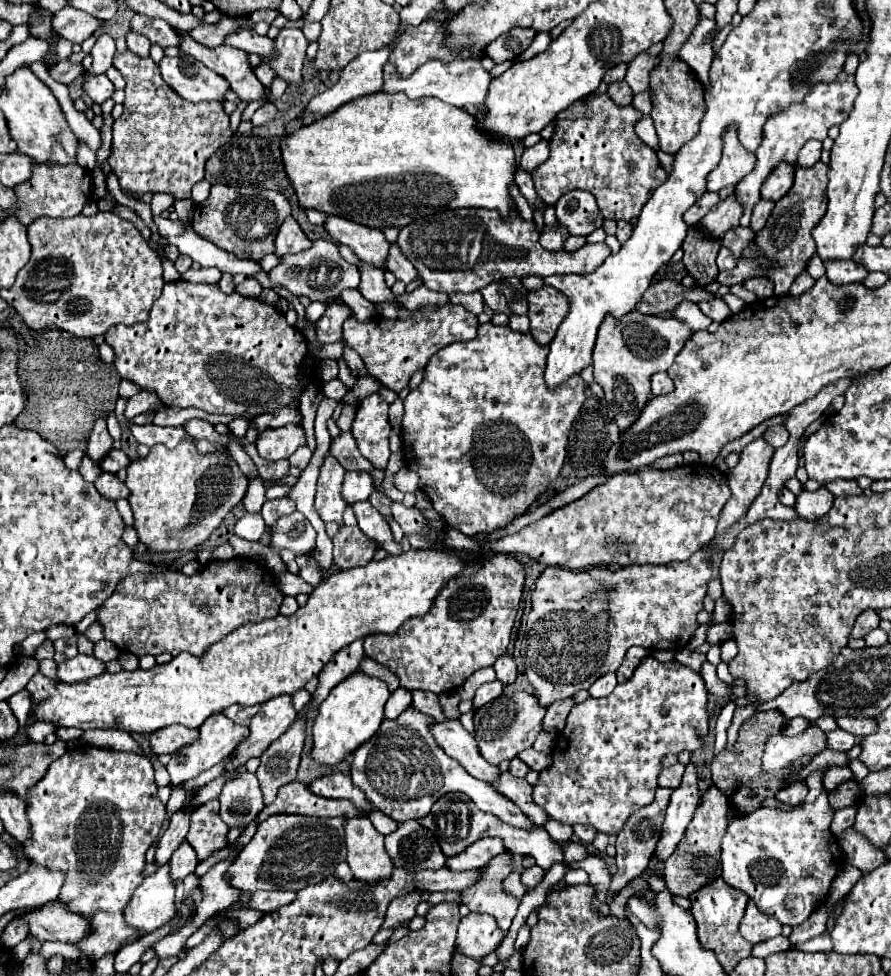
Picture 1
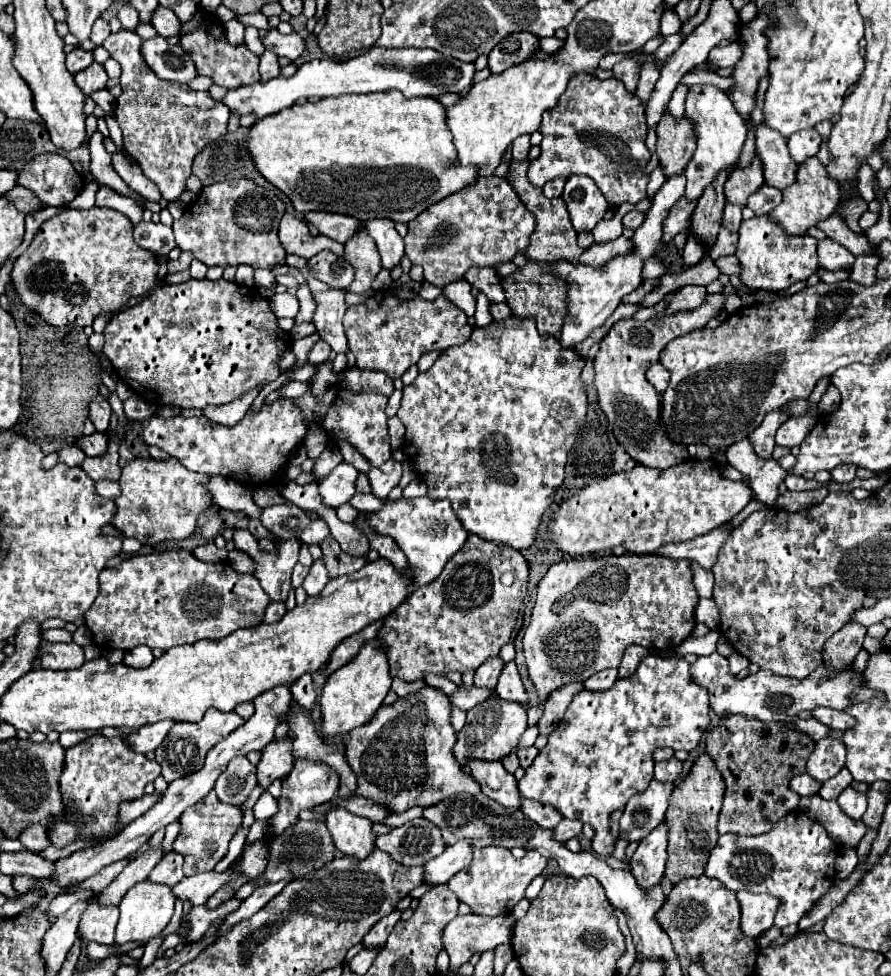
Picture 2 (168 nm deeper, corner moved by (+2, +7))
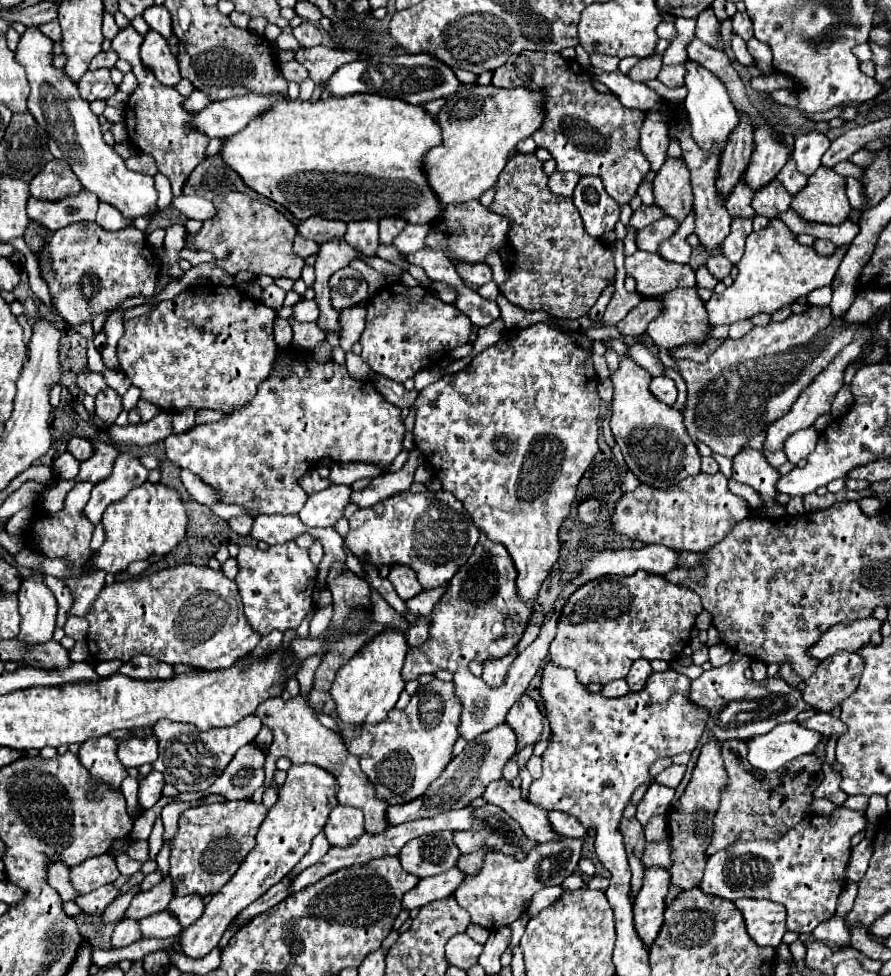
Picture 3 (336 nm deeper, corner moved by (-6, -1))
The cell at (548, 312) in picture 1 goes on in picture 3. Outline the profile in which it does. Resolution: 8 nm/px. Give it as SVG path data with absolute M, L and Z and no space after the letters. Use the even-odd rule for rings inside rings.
M517 153L517 155L509 157L509 161L507 161L503 173L499 175L499 179L497 179L497 183L495 183L495 199L493 199L493 203L489 205L489 211L499 213L499 215L503 215L503 217L509 219L511 229L509 229L509 233L507 233L507 247L511 247L511 251L513 251L513 255L515 255L515 263L511 265L509 279L507 279L503 285L499 285L499 291L501 291L501 295L505 295L513 305L523 307L525 311L539 311L539 309L541 309L541 311L547 311L547 313L553 315L553 317L579 319L579 317L585 317L587 311L595 305L595 301L599 299L599 295L603 293L603 289L605 289L605 285L607 285L607 279L609 279L609 283L611 283L611 279L615 277L615 259L613 259L613 251L611 251L611 245L609 245L609 243L605 243L603 239L591 237L591 235L585 231L583 221L581 221L581 215L579 215L577 207L573 205L573 199L571 199L571 197L557 197L557 195L553 195L553 193L549 191L549 187L547 187L547 181L549 181L549 175L545 175L543 163L535 157L535 153L527 153L527 155L525 155L525 153Z

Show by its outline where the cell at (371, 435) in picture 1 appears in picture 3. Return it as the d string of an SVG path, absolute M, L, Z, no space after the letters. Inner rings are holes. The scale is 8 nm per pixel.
M277 349L277 359L273 363L273 371L271 375L259 385L259 391L257 395L251 399L251 403L243 405L241 409L237 411L231 411L227 417L215 421L215 423L205 423L205 425L195 425L191 431L185 431L181 435L169 435L163 443L165 443L165 451L167 451L167 459L171 459L173 463L177 463L181 469L189 469L193 471L195 475L199 475L203 479L203 483L207 483L209 487L213 487L219 497L221 497L221 503L229 503L229 505L241 505L249 511L251 517L257 517L261 513L297 513L301 511L303 503L307 501L307 493L299 487L299 477L313 469L323 457L335 461L335 463L349 463L349 461L363 461L363 463L377 463L383 467L383 471L387 471L387 467L393 463L393 459L401 453L401 443L403 443L403 435L405 435L405 425L403 425L403 419L401 419L401 409L387 403L383 399L383 395L375 389L373 381L369 379L353 379L349 377L347 373L347 367L345 365L339 365L335 361L325 361L325 363L317 363L313 353L309 351L299 351L299 349ZM283 353L289 353L293 355L293 363L289 369L283 369L281 367L281 355Z

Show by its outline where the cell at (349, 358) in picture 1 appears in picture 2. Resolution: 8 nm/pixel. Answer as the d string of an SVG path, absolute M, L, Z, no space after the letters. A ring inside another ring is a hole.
M325 291L315 293L317 311L313 317L313 325L317 327L323 341L331 345L335 353L347 353L347 337L343 331L343 315L345 315L345 295L341 291Z

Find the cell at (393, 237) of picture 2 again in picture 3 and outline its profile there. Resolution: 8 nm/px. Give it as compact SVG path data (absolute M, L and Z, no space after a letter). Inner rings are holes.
M383 217L383 219L379 219L381 243L393 243L393 239L403 231L403 227L405 227L403 217Z

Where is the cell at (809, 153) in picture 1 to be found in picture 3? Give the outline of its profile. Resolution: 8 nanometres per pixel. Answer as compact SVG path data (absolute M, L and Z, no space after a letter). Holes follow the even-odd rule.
M805 133L795 137L793 159L797 163L797 171L805 177L811 177L821 165L823 153L829 149L829 139L823 133Z

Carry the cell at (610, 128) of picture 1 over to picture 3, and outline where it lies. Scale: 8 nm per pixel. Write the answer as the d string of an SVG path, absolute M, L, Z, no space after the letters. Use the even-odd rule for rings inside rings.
M521 51L519 55L509 57L503 67L493 71L491 85L541 91L545 97L543 125L531 137L537 147L543 147L553 155L557 171L601 177L607 193L619 205L633 199L649 171L647 159L643 159L643 153L639 151L639 127L643 123L641 111L623 107L613 93L599 93L591 85L591 73L581 69L575 59L565 61L559 53Z

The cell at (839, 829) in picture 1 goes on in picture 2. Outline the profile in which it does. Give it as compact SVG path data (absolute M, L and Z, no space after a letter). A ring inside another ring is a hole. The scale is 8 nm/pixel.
M847 787L839 799L837 799L839 807L851 817L851 819L861 819L865 809L867 809L867 799L865 799L865 793L859 793L855 791L853 787Z

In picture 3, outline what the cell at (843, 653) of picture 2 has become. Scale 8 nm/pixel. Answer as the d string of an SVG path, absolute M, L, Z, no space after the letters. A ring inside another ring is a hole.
M857 653L831 655L817 665L815 673L803 683L803 699L819 713L829 713L841 705L859 685L863 659Z

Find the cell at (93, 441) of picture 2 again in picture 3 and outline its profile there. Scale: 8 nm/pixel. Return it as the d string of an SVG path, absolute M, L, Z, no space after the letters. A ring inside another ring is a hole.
M71 437L71 441L67 443L67 451L77 459L77 461L85 461L91 457L91 441L83 439L83 437Z

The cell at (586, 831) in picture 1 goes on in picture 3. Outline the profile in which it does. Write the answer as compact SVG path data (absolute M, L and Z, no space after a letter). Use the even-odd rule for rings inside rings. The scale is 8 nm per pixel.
M583 839L549 841L531 849L523 861L517 861L513 855L491 853L487 855L479 875L465 879L459 885L459 889L455 891L455 901L469 911L471 923L481 925L489 931L495 931L503 925L511 925L527 909L531 897L539 889L549 885L559 885L563 883L565 877L569 877L575 871L579 863L581 845Z

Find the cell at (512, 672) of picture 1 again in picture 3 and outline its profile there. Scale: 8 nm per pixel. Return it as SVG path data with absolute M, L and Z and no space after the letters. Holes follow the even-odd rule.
M523 695L507 713L507 725L515 731L517 735L517 751L521 751L527 745L535 745L539 741L543 721L537 703L529 697Z

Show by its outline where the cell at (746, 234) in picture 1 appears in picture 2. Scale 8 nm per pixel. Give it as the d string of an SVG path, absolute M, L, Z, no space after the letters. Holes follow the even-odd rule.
M725 205L725 211L723 211L723 227L737 233L739 227L741 227L741 207L735 207L735 205Z

